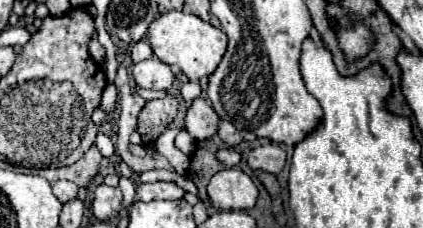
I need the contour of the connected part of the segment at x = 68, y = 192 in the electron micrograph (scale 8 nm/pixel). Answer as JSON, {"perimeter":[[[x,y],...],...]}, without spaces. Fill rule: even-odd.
{"perimeter":[[[57,180],[57,182],[53,184],[53,194],[57,196],[57,200],[59,200],[61,204],[77,198],[77,190],[79,190],[77,184],[73,184],[73,182],[69,182],[69,180]]]}

